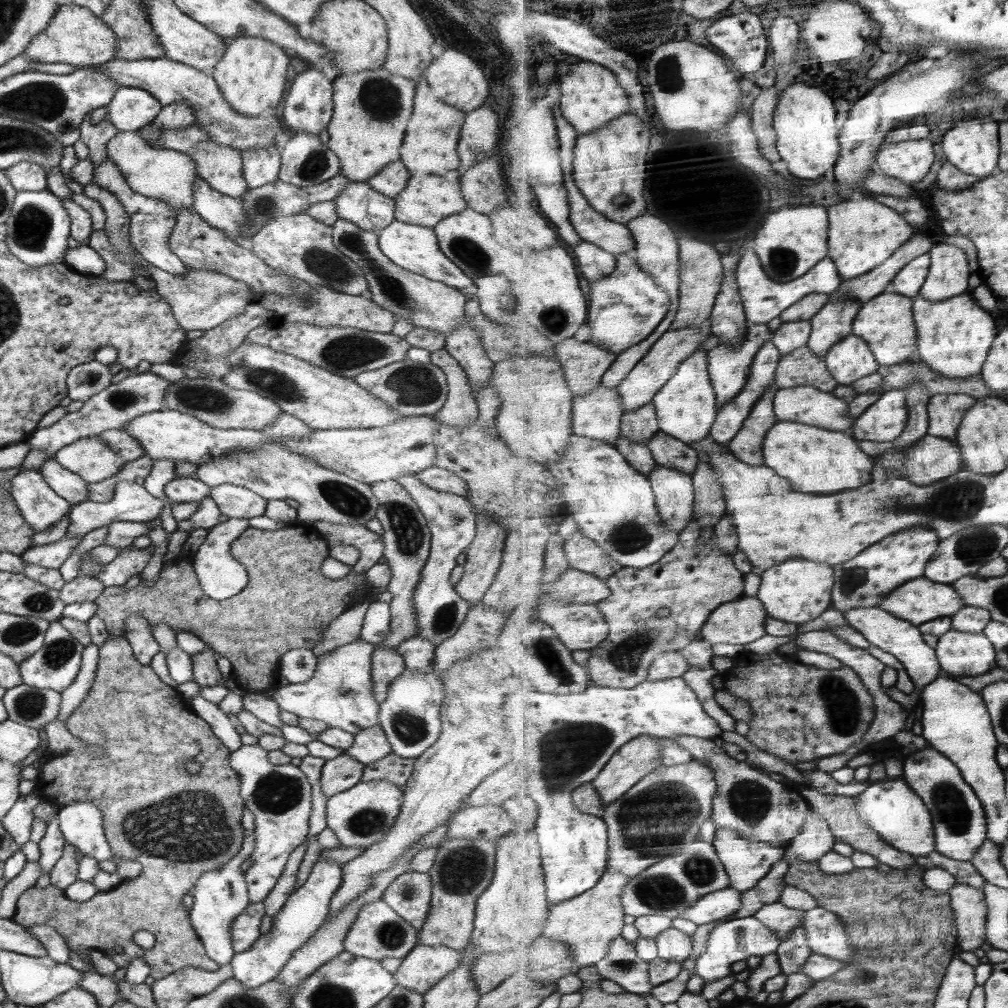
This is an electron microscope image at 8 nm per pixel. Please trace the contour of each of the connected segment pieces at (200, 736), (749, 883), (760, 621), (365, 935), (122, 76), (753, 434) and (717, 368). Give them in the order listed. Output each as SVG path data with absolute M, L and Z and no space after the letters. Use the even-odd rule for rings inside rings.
M109 635L106 641L99 646L97 671L94 682L92 683L92 688L90 688L86 698L78 705L78 708L70 714L64 723L66 728L76 738L79 738L82 742L88 745L88 747L90 747L90 745L95 745L98 747L98 750L103 748L104 754L100 758L92 758L86 751L67 750L59 755L49 755L43 768L39 771L35 790L38 791L39 796L45 797L49 802L57 804L60 807L68 806L74 802L80 802L81 800L91 801L92 804L95 804L100 811L102 811L102 815L104 815L104 833L106 841L110 846L110 850L112 850L112 856L114 856L112 862L118 864L120 860L134 860L134 862L138 862L138 864L142 865L142 873L140 873L136 879L120 880L120 883L110 890L104 892L99 891L94 897L87 900L85 903L77 903L66 898L60 888L56 888L56 886L53 886L52 884L47 888L42 889L32 887L18 897L16 912L14 913L12 920L25 927L31 927L32 925L46 925L55 928L66 939L71 951L80 954L80 956L84 958L84 962L88 965L92 965L90 952L96 950L102 952L105 956L108 956L118 968L126 968L134 958L140 958L140 960L144 960L145 964L150 967L149 975L155 979L164 978L167 974L176 972L176 970L188 966L209 971L218 970L220 966L218 963L208 958L202 942L200 942L196 931L192 928L189 919L189 912L185 907L184 897L188 892L193 890L195 883L204 872L210 872L209 870L214 870L222 864L227 864L232 858L234 858L234 856L236 856L236 854L238 854L238 852L240 852L240 848L242 848L245 831L241 824L241 818L245 809L245 802L239 793L240 775L233 770L229 763L231 750L224 746L224 743L214 734L212 727L202 717L196 716L196 713L192 712L191 709L187 707L181 694L176 689L170 688L170 686L164 684L160 680L160 677L156 676L154 670L150 668L150 665L140 664L140 661L136 660L133 650L131 649L131 644L124 636L115 637ZM189 762L198 762L198 764L201 764L200 770L198 770L196 774L188 774L188 772L186 772L184 766ZM170 828L180 828L182 834L172 836L172 838L168 838L168 842L164 842L164 838L160 838L160 836L168 836L166 830L170 830ZM138 930L148 930L154 934L156 937L156 944L153 948L150 948L150 950L144 950L144 948L140 948L140 946L135 944L132 936L134 936L134 933ZM114 946L120 946L124 952L122 952L122 954L114 953Z
M722 828L718 830L716 841L714 842L718 850L720 859L730 874L732 887L742 893L753 890L758 884L770 874L778 862L783 862L786 857L786 847L770 844L770 842L756 842L748 840L740 835L736 830Z
M744 596L742 599L733 600L723 604L716 610L708 620L708 624L704 627L704 639L714 644L734 644L744 645L752 644L754 640L760 640L768 634L766 626L771 619L767 605L758 596Z
M382 899L364 904L344 939L344 951L353 956L382 961L386 958L404 959L416 947L418 929L408 924Z
M162 57L157 59L140 59L140 60L124 60L112 59L105 63L96 66L99 70L103 70L109 78L113 78L120 87L142 88L149 92L160 104L166 106L167 104L186 103L190 108L193 108L195 114L194 124L198 125L202 131L207 132L212 140L218 144L244 152L244 150L258 150L258 148L272 148L275 146L274 137L280 130L286 131L282 128L282 119L277 116L263 115L258 117L246 116L237 113L231 106L222 98L222 92L216 84L215 78L212 73L198 70L197 68L170 60L169 58Z
M778 384L762 396L762 401L754 408L750 419L734 440L730 449L740 460L761 467L766 465L765 444L768 433L779 422L775 414L776 393L780 390Z
M749 324L748 337L746 341L736 349L730 345L720 345L710 352L710 372L712 384L718 394L719 409L726 407L728 403L732 403L748 385L750 373L752 373L752 365L758 357L758 353L764 349L764 346L773 341L775 334L772 334L771 328L766 324Z

